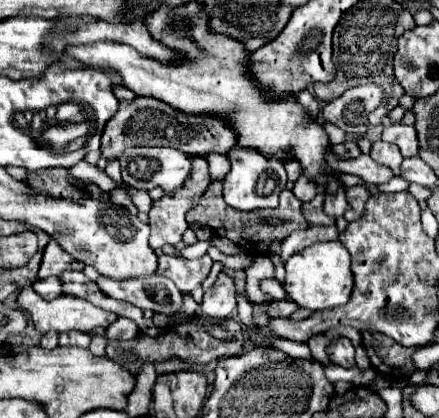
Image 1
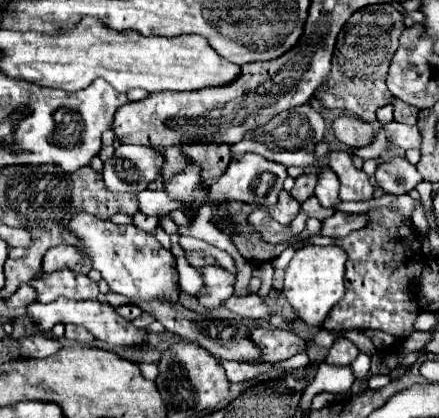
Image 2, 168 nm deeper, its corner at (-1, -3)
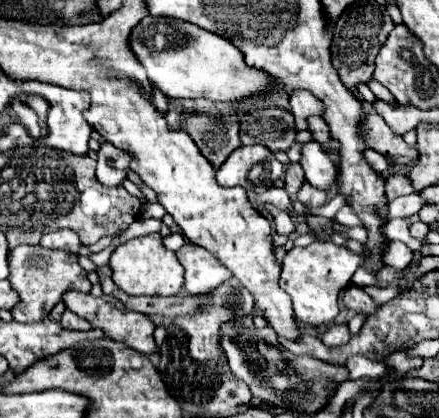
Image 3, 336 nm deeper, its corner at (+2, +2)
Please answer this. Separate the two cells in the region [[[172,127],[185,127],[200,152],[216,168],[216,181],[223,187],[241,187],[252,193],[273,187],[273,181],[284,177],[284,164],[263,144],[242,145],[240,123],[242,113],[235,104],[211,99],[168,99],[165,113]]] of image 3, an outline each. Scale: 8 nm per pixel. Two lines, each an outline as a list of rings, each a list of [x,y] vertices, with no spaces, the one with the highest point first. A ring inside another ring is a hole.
[[[169,98],[165,116],[172,127],[185,127],[197,148],[216,169],[221,167],[221,164],[230,156],[231,152],[242,146],[240,139],[242,113],[236,108],[235,104],[211,99]]]
[[[263,144],[242,145],[231,152],[230,156],[223,161],[221,167],[216,169],[216,181],[223,187],[241,187],[252,193],[264,192],[273,187],[273,181],[284,177],[284,164],[275,158],[274,153]]]

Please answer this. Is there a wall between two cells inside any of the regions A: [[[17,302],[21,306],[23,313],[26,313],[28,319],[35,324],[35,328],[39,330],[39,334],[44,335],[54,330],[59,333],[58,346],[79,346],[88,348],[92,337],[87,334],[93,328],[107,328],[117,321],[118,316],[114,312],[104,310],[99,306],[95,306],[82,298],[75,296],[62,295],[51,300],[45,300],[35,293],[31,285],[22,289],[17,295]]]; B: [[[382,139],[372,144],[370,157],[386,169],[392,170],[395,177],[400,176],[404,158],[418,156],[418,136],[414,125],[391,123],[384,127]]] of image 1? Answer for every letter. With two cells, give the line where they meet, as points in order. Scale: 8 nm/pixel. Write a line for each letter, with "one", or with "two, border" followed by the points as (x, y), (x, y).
A: two, border (59, 333), (69, 329), (77, 329), (86, 333)
B: two, border (381, 139), (394, 143), (404, 157)

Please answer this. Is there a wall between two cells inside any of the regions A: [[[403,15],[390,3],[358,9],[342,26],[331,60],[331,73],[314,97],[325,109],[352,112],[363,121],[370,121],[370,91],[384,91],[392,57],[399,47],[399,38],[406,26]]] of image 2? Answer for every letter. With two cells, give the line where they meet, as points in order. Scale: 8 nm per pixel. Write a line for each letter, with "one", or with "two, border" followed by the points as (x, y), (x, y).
A: one

